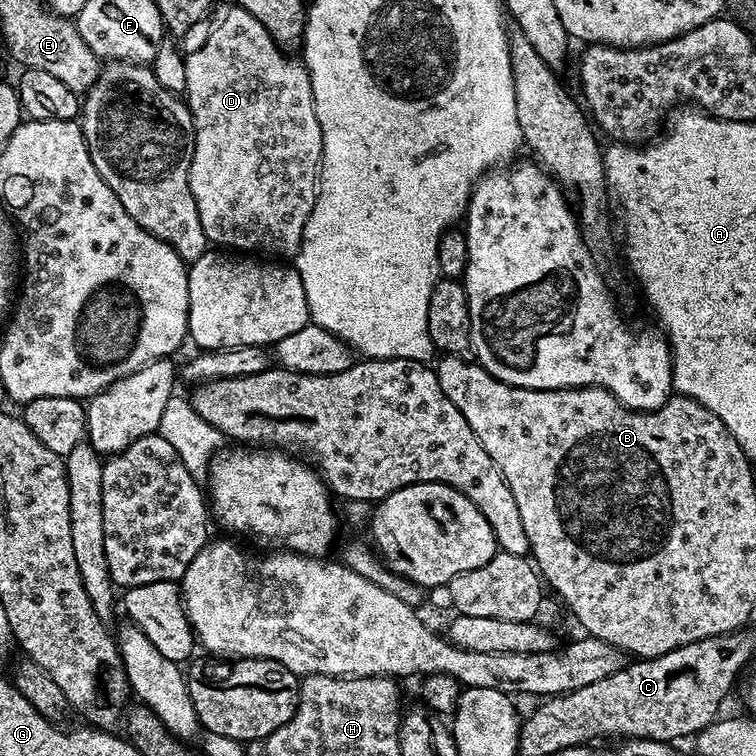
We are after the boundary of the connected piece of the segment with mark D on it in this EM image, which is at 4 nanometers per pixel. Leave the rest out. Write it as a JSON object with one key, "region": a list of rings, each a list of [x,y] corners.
{"region":[[[239,6],[230,8],[213,23],[206,42],[202,42],[202,47],[187,53],[184,60],[186,86],[183,95],[186,97],[194,122],[194,158],[190,166],[190,194],[194,194],[194,202],[198,206],[198,218],[202,222],[202,230],[206,234],[209,245],[219,246],[224,250],[239,250],[244,254],[263,254],[268,258],[292,258],[300,250],[302,234],[314,210],[318,191],[318,169],[324,135],[322,126],[318,126],[318,114],[314,110],[312,83],[308,77],[307,67],[301,61],[299,64],[298,61],[291,60],[284,53],[287,51],[276,43],[274,37],[266,30],[266,26],[262,26],[262,22],[254,18],[254,14],[250,14]]]}

